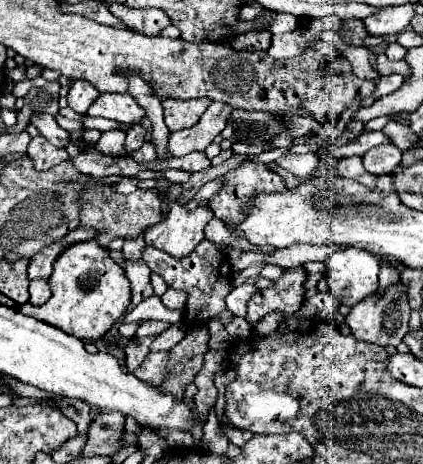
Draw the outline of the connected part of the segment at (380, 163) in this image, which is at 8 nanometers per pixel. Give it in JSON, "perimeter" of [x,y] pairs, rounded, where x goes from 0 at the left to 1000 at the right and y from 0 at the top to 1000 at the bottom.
{"perimeter":[[[913,308],[913,313],[894,313],[884,321],[875,321],[861,338],[861,364],[879,377],[908,377],[908,373],[922,373],[950,343],[950,330]]]}

